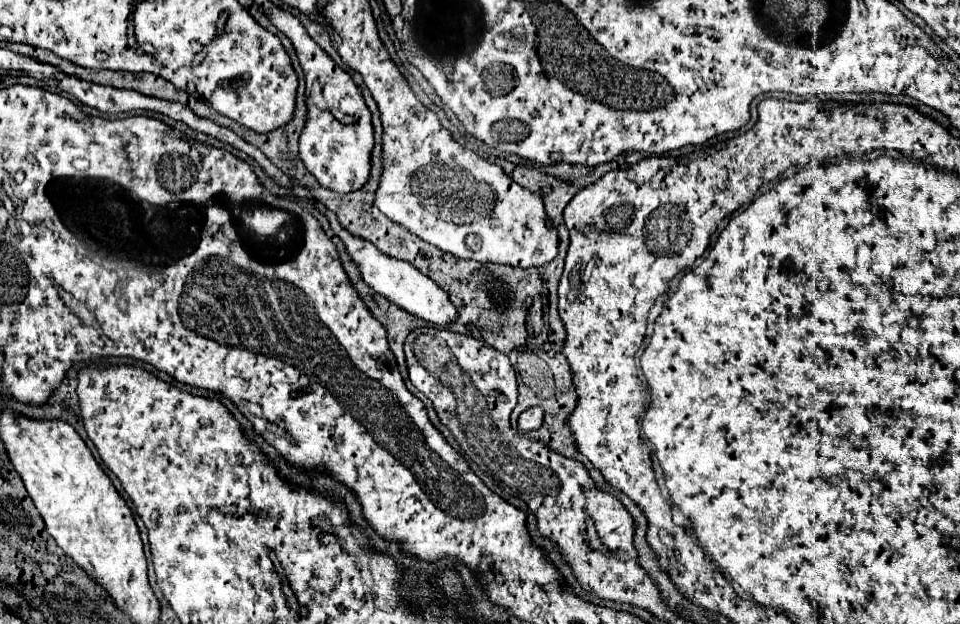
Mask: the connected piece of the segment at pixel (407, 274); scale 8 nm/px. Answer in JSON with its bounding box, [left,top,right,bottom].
[327,210,459,326]

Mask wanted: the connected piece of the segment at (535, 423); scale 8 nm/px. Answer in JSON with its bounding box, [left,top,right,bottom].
[519,406,543,432]

